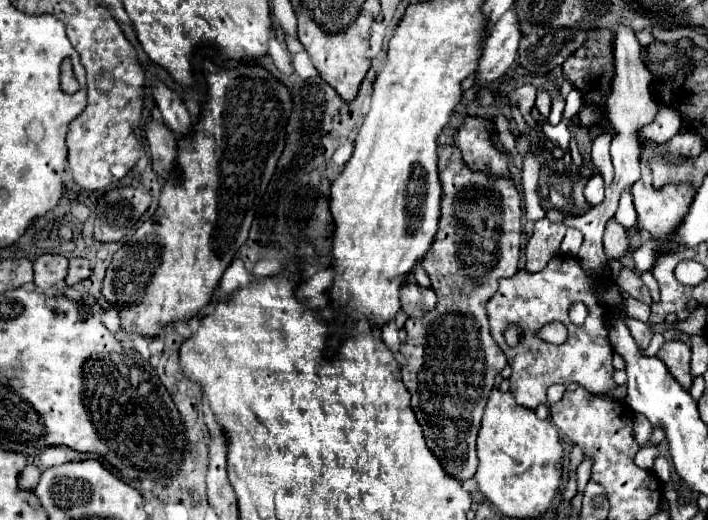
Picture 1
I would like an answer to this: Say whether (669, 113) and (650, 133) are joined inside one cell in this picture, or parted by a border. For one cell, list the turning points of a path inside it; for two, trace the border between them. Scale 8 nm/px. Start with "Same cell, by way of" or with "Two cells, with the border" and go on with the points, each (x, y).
Same cell, by way of (664, 132), (657, 134)

